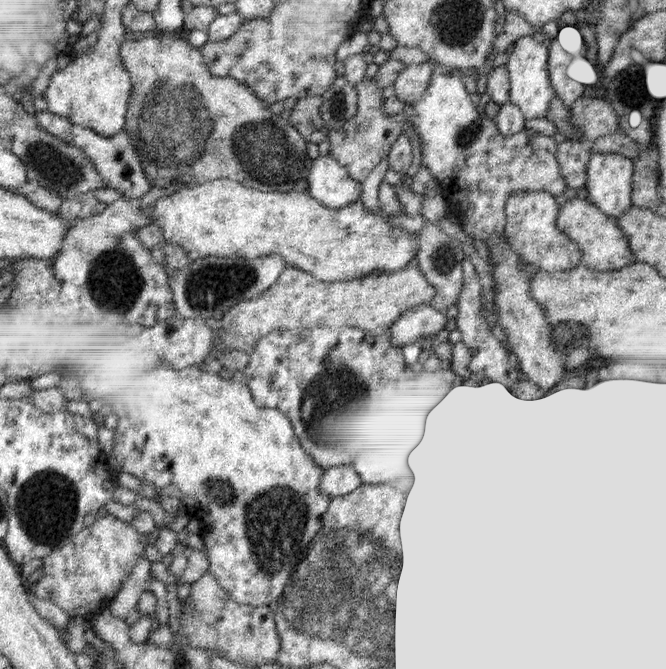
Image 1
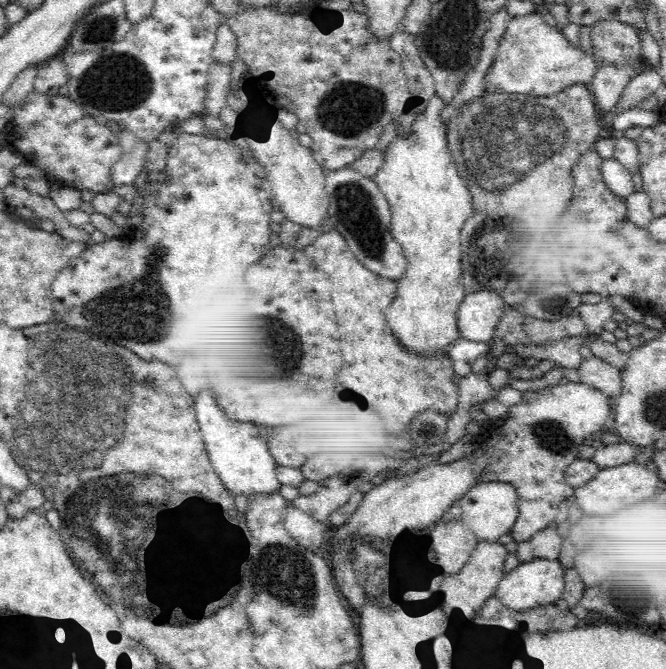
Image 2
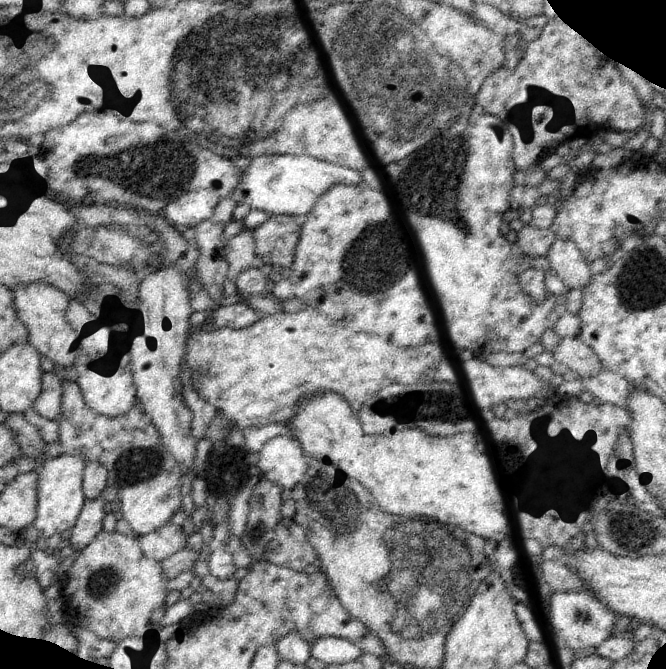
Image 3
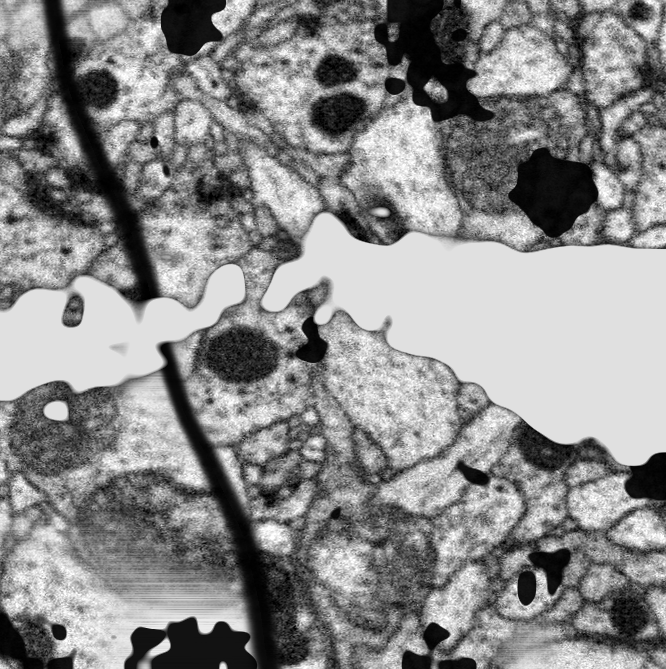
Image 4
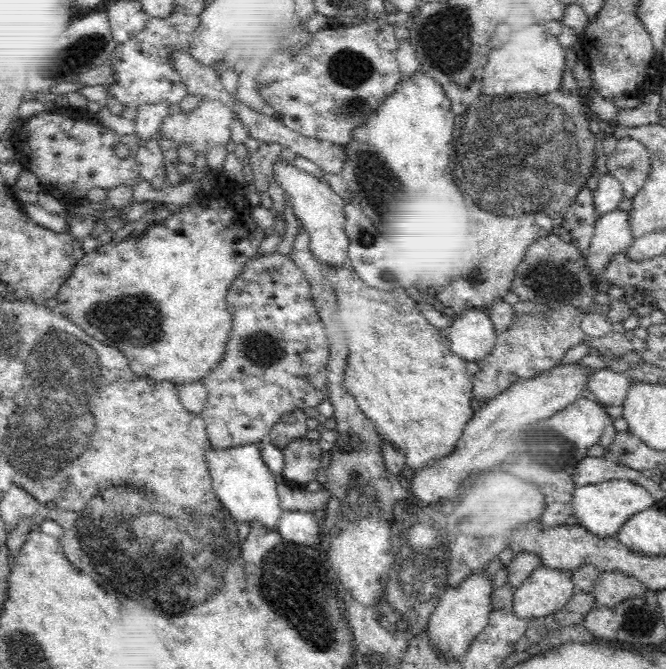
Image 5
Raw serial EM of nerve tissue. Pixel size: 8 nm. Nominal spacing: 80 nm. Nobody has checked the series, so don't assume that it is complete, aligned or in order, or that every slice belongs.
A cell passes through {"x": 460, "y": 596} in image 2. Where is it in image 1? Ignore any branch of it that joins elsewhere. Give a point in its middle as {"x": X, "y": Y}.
{"x": 605, "y": 248}

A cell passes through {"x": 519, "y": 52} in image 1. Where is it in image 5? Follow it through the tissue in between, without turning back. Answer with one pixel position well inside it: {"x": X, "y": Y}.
{"x": 602, "y": 508}

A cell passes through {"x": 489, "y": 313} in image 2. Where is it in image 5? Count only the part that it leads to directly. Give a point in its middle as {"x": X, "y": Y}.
{"x": 471, "y": 336}

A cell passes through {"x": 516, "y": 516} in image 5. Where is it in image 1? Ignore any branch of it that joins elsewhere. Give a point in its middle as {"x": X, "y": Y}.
{"x": 533, "y": 233}

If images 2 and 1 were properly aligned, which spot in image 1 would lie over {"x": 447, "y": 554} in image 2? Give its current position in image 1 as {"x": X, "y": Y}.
{"x": 569, "y": 259}

